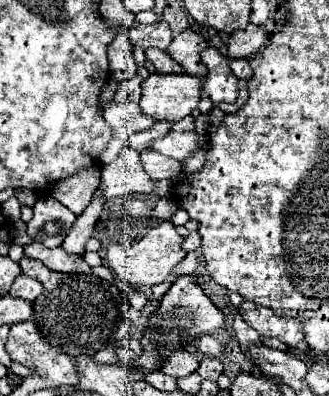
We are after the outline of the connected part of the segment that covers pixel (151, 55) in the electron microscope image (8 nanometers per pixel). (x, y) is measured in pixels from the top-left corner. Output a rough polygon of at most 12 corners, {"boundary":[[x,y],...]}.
{"boundary":[[146,49],[146,57],[156,73],[184,73],[168,53]]}

